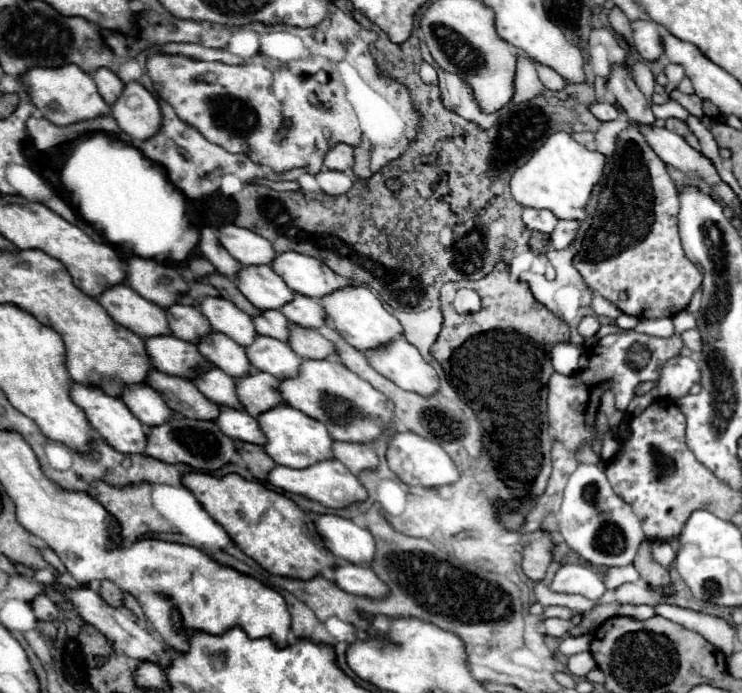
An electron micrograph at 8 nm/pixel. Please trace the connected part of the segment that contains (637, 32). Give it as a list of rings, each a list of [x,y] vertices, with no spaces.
[[[638,19],[632,21],[632,31],[638,43],[638,53],[648,59],[654,61],[658,57],[662,57],[662,45],[660,45],[660,33],[662,29],[650,21],[650,19]]]

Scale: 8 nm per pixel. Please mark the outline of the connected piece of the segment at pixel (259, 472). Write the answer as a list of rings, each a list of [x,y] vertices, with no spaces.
[[[252,443],[252,451],[250,451],[250,453],[244,451],[244,457],[242,457],[242,459],[246,461],[248,471],[250,471],[256,479],[260,479],[260,481],[266,481],[266,475],[268,475],[268,471],[270,471],[270,467],[276,465],[276,463],[262,451],[262,447],[260,447],[260,445],[254,445],[254,443]]]

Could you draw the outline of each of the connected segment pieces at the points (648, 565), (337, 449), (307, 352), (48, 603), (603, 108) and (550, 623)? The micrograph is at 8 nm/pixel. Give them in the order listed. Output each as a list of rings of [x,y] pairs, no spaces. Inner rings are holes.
[[[644,541],[642,547],[638,549],[638,555],[634,559],[634,565],[640,573],[640,577],[654,589],[664,589],[670,585],[670,575],[668,575],[668,569],[660,567],[658,563],[652,561],[650,557],[650,551],[652,551],[652,543],[650,541]]]
[[[334,441],[332,443],[332,453],[354,475],[358,475],[362,469],[374,469],[378,465],[378,457],[376,457],[374,449],[368,443]]]
[[[290,323],[288,331],[290,331],[288,345],[300,357],[304,357],[304,359],[326,359],[326,355],[334,355],[334,345],[328,339],[324,339],[316,329]]]
[[[40,593],[34,597],[34,601],[30,603],[32,609],[34,609],[34,615],[40,619],[40,621],[52,621],[56,619],[56,603],[46,595],[46,593]]]
[[[602,101],[602,103],[592,103],[590,105],[590,113],[600,119],[600,121],[612,121],[612,119],[618,119],[620,113],[618,109],[614,107],[614,103],[608,103],[608,101]]]
[[[544,619],[546,635],[552,635],[552,637],[562,637],[570,627],[572,627],[570,621],[562,621],[562,619]]]

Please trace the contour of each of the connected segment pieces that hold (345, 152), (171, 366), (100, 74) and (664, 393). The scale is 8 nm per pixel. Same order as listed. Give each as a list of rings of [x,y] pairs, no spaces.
[[[338,143],[332,145],[328,149],[328,153],[324,155],[324,167],[334,169],[334,171],[348,171],[354,163],[354,155],[352,155],[352,147],[346,143]]]
[[[156,335],[144,339],[146,353],[152,361],[152,365],[168,375],[180,375],[186,379],[192,379],[196,373],[194,369],[200,365],[200,369],[212,367],[196,349],[194,343],[172,337],[172,335]]]
[[[106,67],[96,69],[96,71],[92,73],[92,79],[94,79],[96,87],[98,87],[98,93],[102,95],[102,99],[104,99],[108,105],[112,105],[112,103],[118,99],[118,95],[122,93],[124,83],[116,77],[116,73],[112,73],[112,71],[106,69]]]
[[[674,357],[664,363],[660,371],[660,379],[656,381],[660,397],[668,399],[680,399],[688,395],[694,385],[700,379],[698,363],[690,357]]]

